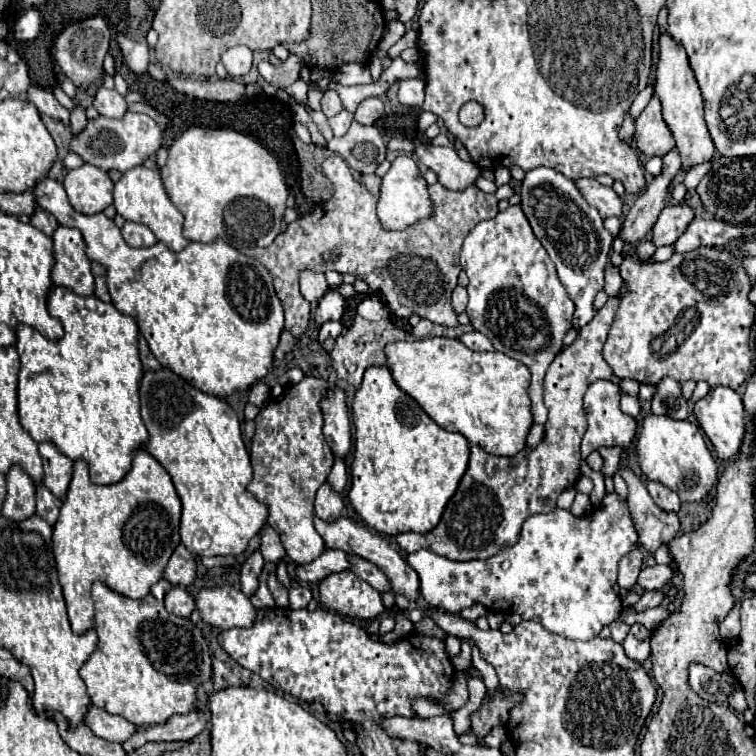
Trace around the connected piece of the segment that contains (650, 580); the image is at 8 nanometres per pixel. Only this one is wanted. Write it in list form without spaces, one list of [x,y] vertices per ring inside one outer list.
[[[667,565],[643,567],[637,577],[637,585],[641,585],[641,589],[645,589],[645,591],[663,589],[669,581],[671,581],[671,567],[667,567]]]

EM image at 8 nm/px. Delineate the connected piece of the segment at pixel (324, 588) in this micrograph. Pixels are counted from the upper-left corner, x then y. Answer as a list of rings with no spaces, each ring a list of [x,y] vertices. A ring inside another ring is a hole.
[[[349,569],[323,579],[319,583],[319,597],[325,607],[351,619],[375,619],[385,611],[381,593]]]

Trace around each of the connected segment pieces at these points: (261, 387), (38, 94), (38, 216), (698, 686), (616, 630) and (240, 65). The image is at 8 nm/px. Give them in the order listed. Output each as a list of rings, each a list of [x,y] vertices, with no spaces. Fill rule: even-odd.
[[[259,381],[259,383],[253,385],[251,391],[249,391],[249,403],[251,403],[251,405],[257,405],[257,407],[263,407],[263,405],[269,401],[269,397],[271,397],[269,391],[271,391],[269,385],[263,383],[263,381]]]
[[[31,85],[31,89],[27,91],[27,95],[29,95],[29,101],[35,103],[35,107],[39,109],[41,115],[47,115],[51,119],[57,119],[57,121],[61,121],[65,125],[69,123],[69,111],[59,105],[59,101],[53,97],[51,91],[41,89],[37,85]]]
[[[39,209],[35,215],[31,215],[31,225],[37,227],[39,231],[43,231],[45,235],[53,235],[53,231],[57,229],[57,219],[49,213],[49,211],[43,211]]]
[[[701,663],[689,665],[689,685],[701,699],[717,705],[727,705],[727,695],[733,691],[733,685],[725,681],[725,675]]]
[[[617,619],[617,621],[613,621],[609,627],[611,627],[611,637],[613,637],[615,641],[623,643],[625,635],[629,633],[629,625],[627,625],[627,623],[623,623],[621,619]]]
[[[237,45],[237,47],[229,47],[223,57],[221,57],[229,77],[245,77],[251,69],[251,61],[253,61],[253,51],[245,45]]]

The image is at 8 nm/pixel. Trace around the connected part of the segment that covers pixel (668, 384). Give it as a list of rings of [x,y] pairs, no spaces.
[[[661,379],[659,391],[651,401],[653,415],[665,415],[671,419],[687,419],[687,401],[681,397],[681,383],[675,379]]]

